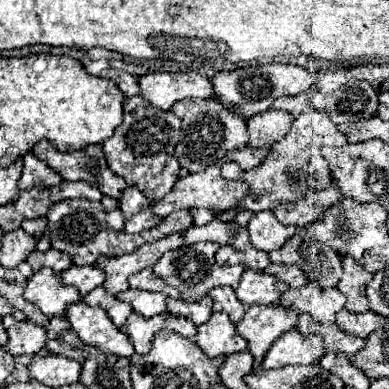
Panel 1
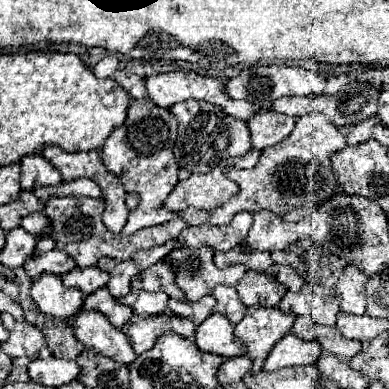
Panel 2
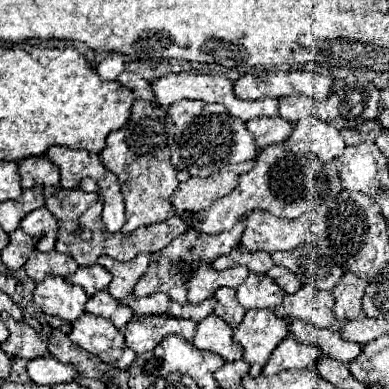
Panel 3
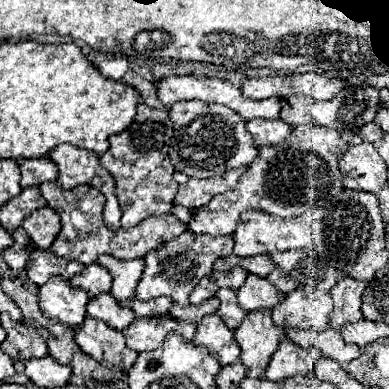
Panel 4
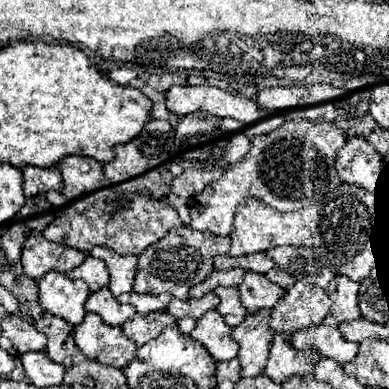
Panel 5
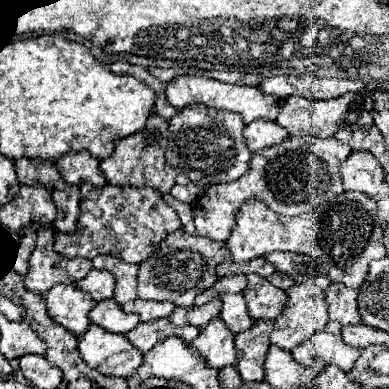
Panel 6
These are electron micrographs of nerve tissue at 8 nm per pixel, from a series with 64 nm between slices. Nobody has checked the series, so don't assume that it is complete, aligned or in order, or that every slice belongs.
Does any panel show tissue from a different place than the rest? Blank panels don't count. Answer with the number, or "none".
none

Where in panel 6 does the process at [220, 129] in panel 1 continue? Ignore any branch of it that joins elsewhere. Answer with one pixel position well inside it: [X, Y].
[207, 145]

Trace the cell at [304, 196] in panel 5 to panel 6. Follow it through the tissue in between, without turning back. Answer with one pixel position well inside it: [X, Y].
[302, 174]

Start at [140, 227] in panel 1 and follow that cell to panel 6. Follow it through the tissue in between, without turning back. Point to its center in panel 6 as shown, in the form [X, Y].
[139, 161]

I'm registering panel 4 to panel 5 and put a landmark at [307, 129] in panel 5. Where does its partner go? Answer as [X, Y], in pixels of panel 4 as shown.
[312, 140]

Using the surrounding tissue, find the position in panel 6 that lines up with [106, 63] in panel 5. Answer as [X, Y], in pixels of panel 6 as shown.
[103, 56]

